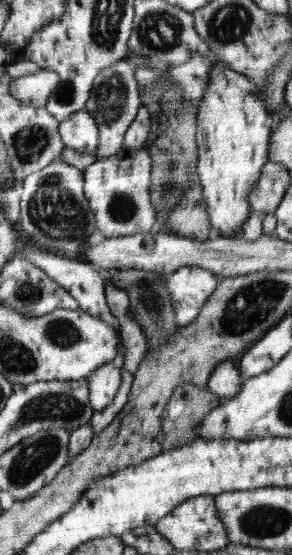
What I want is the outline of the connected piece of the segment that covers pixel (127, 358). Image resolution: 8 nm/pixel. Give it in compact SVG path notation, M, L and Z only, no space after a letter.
M129 316L124 320L119 320L122 329L122 341L126 354L123 356L123 367L129 370L134 376L140 362L147 354L145 335L137 322Z

